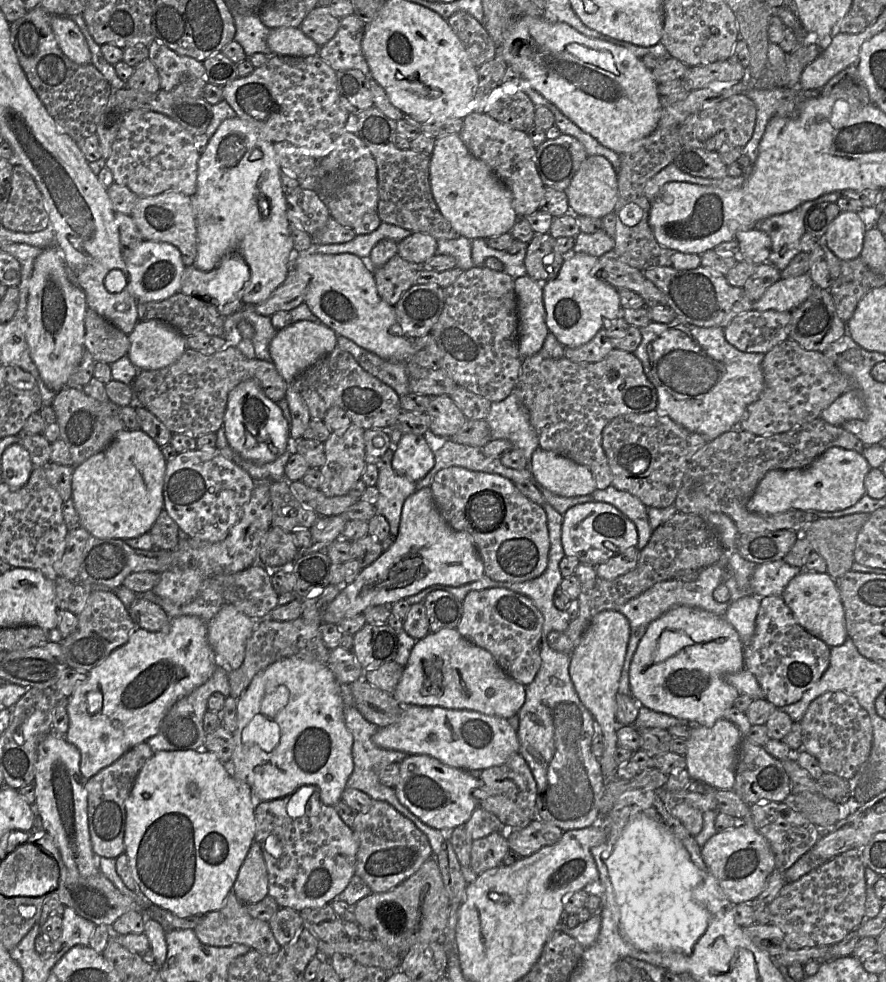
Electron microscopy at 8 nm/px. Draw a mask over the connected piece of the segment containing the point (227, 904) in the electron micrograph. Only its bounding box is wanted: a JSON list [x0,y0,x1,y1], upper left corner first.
[193,891,281,954]

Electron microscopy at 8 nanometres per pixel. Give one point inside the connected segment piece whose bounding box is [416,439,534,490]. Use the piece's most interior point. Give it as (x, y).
(451, 453)

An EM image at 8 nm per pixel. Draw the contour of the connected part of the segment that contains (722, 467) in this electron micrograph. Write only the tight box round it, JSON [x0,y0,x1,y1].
[673,417,865,535]

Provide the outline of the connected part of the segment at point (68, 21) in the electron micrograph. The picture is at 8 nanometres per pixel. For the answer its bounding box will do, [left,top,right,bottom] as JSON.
[51,15,92,63]

